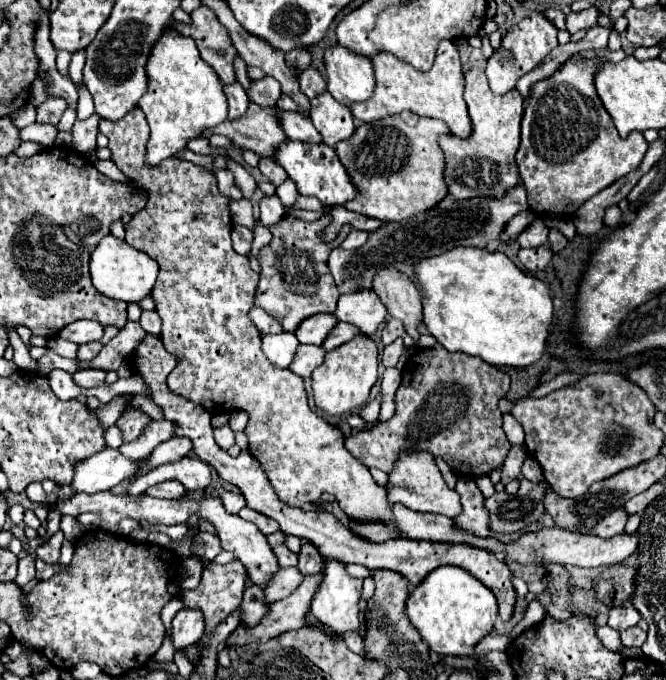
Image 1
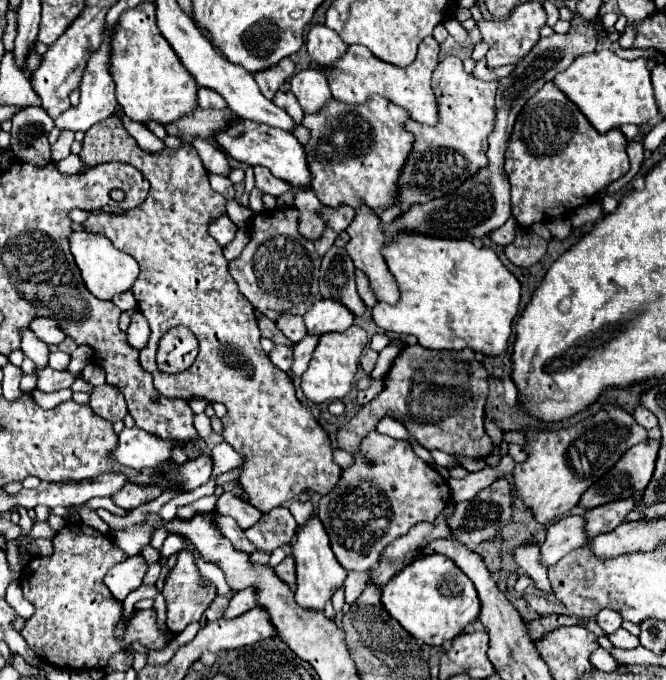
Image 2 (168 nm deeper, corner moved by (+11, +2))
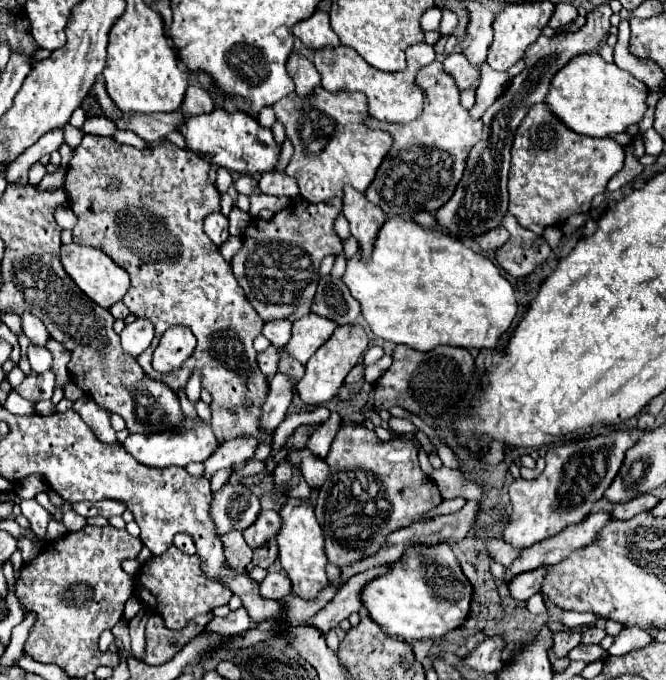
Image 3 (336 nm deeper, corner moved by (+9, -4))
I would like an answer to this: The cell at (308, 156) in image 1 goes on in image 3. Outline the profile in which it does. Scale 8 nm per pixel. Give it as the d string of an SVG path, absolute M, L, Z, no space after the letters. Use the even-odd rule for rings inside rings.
M215 108L211 114L189 116L179 124L179 132L185 138L185 144L195 154L203 154L203 158L215 166L227 168L231 172L255 174L275 170L281 148L277 146L269 128L261 128L259 122L243 112L227 112L225 108Z

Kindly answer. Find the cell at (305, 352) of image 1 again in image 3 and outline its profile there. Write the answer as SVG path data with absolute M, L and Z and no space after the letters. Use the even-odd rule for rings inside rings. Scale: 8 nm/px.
M269 346L265 352L259 352L259 354L257 354L259 370L261 370L267 378L273 378L273 374L277 372L277 362L279 362L279 352L277 352L275 346Z

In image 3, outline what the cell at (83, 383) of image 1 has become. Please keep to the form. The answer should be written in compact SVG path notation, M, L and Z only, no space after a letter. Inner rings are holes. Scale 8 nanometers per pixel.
M43 372L43 374L25 376L25 380L19 386L15 386L13 390L33 404L39 400L49 400L55 390L55 374Z

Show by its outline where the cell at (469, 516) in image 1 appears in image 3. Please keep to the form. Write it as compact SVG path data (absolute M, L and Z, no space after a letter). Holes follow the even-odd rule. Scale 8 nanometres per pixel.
M379 566L375 570L367 570L363 574L357 574L357 576L349 578L339 588L339 592L335 594L335 598L331 602L327 602L323 606L323 610L319 610L319 614L315 614L313 618L309 618L305 624L321 630L323 634L327 634L331 628L337 628L341 620L345 620L353 612L361 610L363 604L359 604L359 590L363 590L363 586L367 584L367 580L371 580L375 574L381 574L383 570L387 570L387 566Z

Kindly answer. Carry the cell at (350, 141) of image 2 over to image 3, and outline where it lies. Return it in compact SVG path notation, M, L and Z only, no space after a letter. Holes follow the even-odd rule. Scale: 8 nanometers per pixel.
M315 86L309 96L297 96L291 92L287 98L281 98L275 106L277 122L285 126L285 134L293 144L293 158L285 172L299 182L301 196L307 202L325 202L333 196L343 196L343 184L351 184L355 190L365 192L375 178L375 170L379 162L383 162L383 154L391 148L391 136L381 130L371 130L363 126L363 118L367 116L367 98L361 92L327 92L321 86Z

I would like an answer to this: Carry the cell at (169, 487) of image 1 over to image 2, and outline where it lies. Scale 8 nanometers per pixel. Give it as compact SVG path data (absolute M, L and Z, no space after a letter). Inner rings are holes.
M127 484L121 492L117 492L117 496L111 496L111 500L125 508L125 510L131 510L131 508L137 508L139 504L145 504L145 502L151 502L155 500L163 490L159 486L139 486L139 484Z

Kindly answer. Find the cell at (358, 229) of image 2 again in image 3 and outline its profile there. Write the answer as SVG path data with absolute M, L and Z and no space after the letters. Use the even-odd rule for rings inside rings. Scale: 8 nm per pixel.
M345 186L343 188L343 216L349 220L349 228L351 234L357 238L363 256L367 258L371 254L371 246L377 238L379 226L383 226L383 222L387 220L387 216L383 214L383 210L379 210L379 206L371 204L365 194L357 192L353 186Z

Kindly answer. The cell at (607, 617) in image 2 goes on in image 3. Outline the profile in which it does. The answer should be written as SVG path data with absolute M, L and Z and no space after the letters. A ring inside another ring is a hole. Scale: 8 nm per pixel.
M587 628L585 632L583 632L583 638L581 638L581 646L585 646L585 644L597 644L597 642L601 642L605 638L605 630L601 630L601 628Z

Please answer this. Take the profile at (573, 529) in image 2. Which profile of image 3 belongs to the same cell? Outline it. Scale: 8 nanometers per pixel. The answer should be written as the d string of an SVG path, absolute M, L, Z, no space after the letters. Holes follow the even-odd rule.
M547 568L533 570L531 574L521 574L519 578L513 578L509 584L509 596L517 602L527 602L533 594L539 592L541 578L545 572L547 572Z

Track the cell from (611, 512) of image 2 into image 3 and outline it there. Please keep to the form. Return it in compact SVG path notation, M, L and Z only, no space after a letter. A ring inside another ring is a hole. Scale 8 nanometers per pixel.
M607 512L589 514L579 526L569 526L561 534L557 534L555 538L547 538L547 542L539 542L539 544L527 548L527 550L523 550L515 558L515 562L505 568L505 578L501 582L509 584L515 576L519 576L523 572L531 572L531 570L561 562L573 550L591 544L599 536L599 530L609 520L611 518L607 518Z

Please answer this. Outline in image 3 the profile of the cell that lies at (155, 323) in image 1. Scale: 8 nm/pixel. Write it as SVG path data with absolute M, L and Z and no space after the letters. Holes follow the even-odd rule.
M135 318L133 322L125 324L121 330L121 346L131 356L139 356L143 350L149 348L153 340L153 324L147 318Z

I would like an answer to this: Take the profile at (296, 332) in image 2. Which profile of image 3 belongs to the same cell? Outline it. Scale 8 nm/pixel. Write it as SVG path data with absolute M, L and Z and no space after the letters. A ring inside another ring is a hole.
M265 322L261 332L275 348L283 348L291 340L291 322Z

